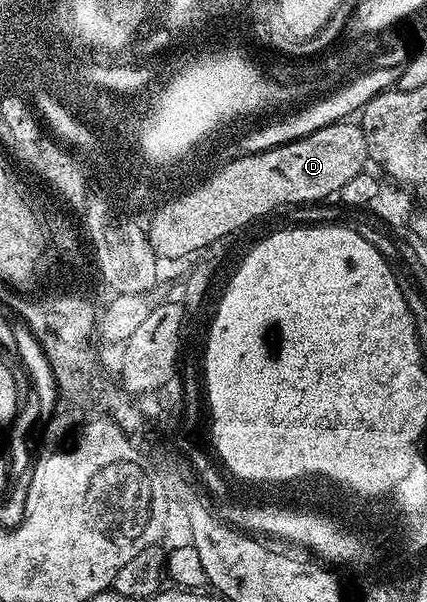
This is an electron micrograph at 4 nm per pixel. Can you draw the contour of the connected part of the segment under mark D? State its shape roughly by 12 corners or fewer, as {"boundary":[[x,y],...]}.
{"boundary":[[350,119],[243,153],[174,201],[162,253],[340,193],[368,165]]}

